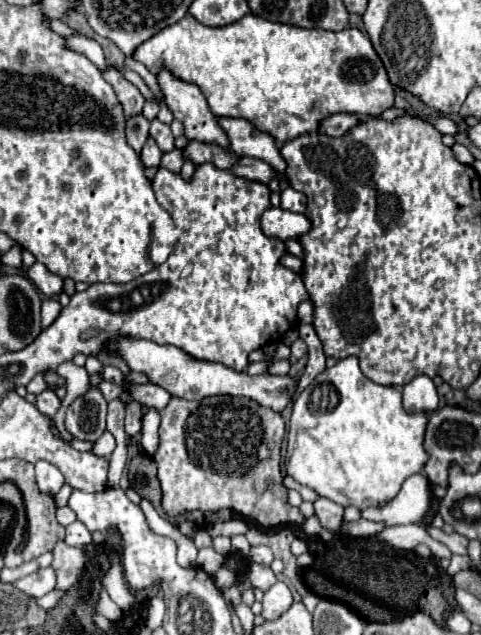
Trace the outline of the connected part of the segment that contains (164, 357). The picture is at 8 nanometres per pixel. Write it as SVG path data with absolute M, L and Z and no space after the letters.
M121 338L111 348L117 348L117 354L121 354L121 358L129 364L133 372L145 374L153 384L165 388L171 396L179 396L187 400L203 400L207 396L217 396L217 394L245 396L245 398L257 400L265 408L283 410L291 402L291 396L295 394L295 380L289 374L287 376L271 376L271 374L249 376L247 372L237 372L217 362L195 360L175 346L163 346L151 340Z

